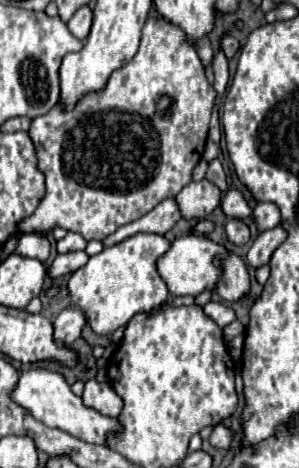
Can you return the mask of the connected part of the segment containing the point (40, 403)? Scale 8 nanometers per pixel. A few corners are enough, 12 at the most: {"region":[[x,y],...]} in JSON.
{"region":[[20,371],[10,399],[48,427],[106,445],[116,419],[84,407],[60,373]]}

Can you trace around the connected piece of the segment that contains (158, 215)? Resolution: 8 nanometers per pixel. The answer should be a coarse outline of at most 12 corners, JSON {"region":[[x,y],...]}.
{"region":[[164,199],[144,217],[122,225],[102,245],[136,233],[166,235],[180,221],[174,199]]}

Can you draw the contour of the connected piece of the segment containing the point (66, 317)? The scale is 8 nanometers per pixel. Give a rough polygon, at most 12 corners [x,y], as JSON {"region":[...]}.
{"region":[[68,307],[54,319],[54,341],[70,345],[80,337],[84,313]]}

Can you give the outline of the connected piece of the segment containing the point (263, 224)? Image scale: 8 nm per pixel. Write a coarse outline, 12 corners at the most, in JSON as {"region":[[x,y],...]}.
{"region":[[272,203],[252,211],[260,233],[280,225],[280,211]]}

